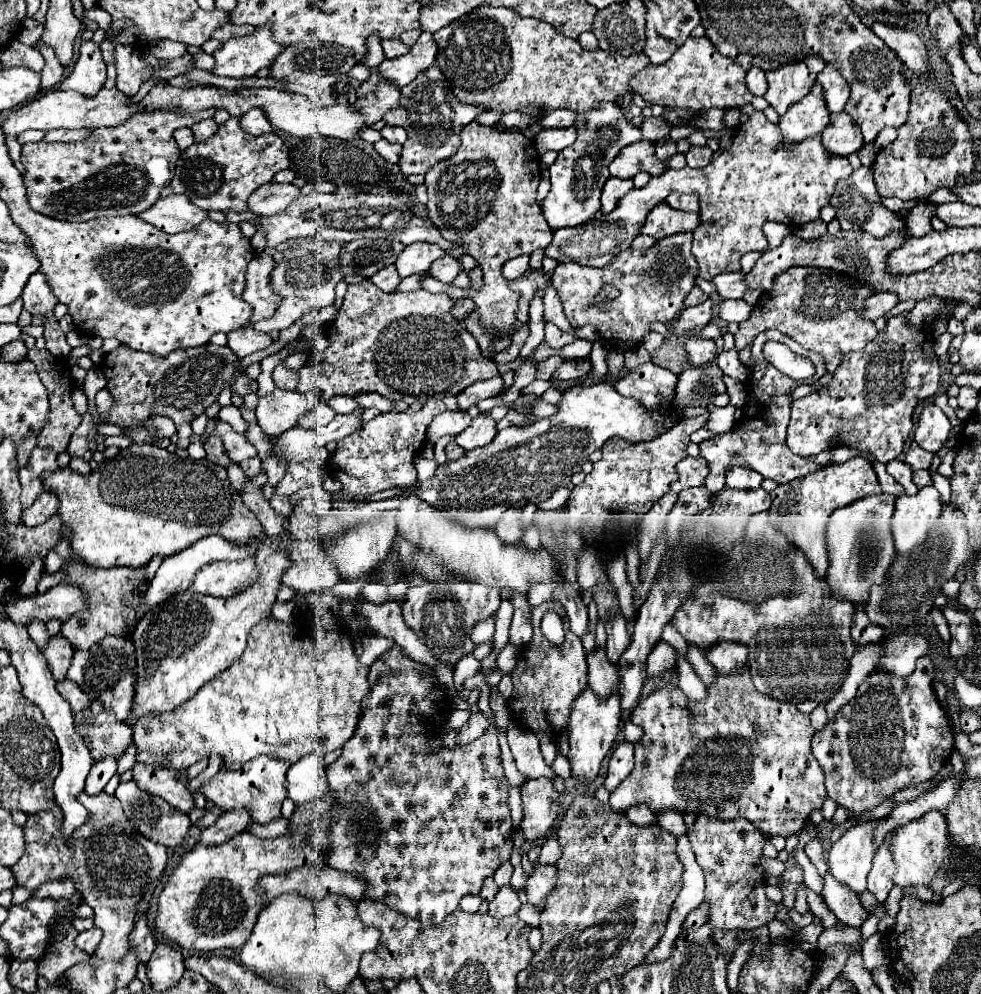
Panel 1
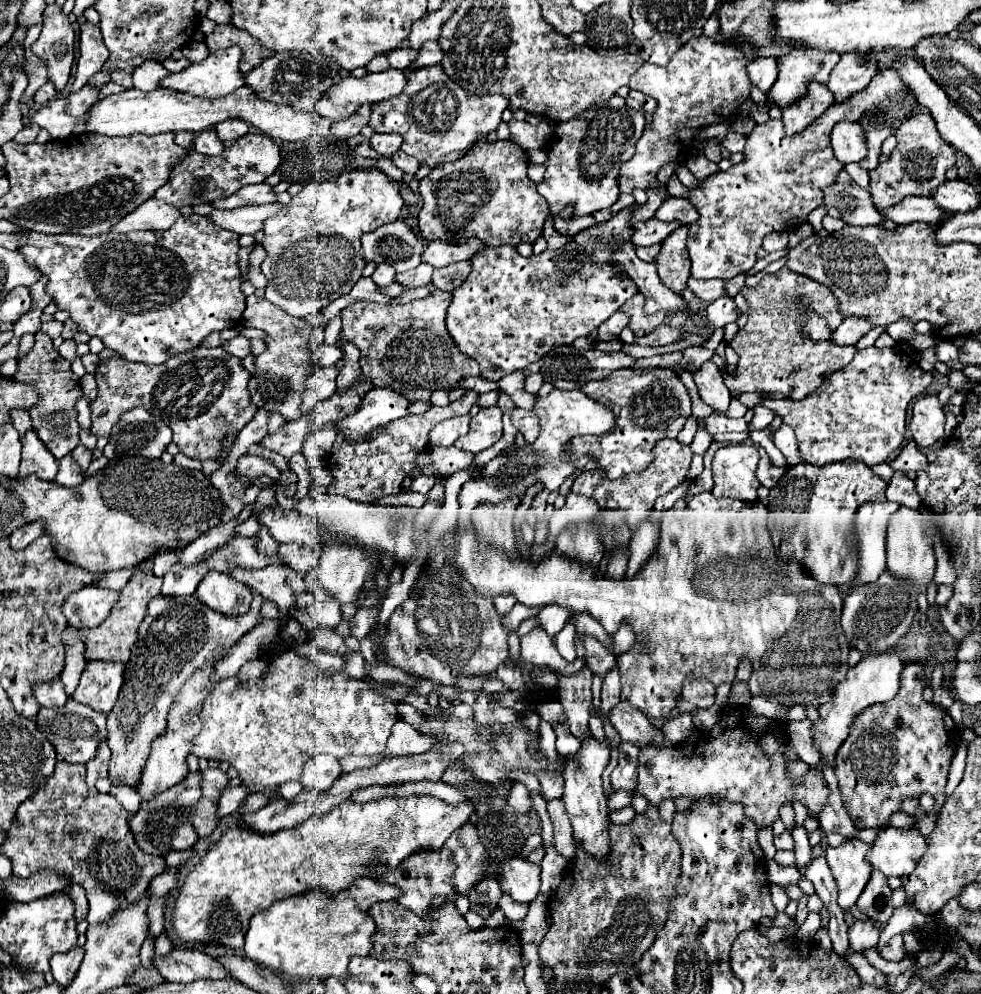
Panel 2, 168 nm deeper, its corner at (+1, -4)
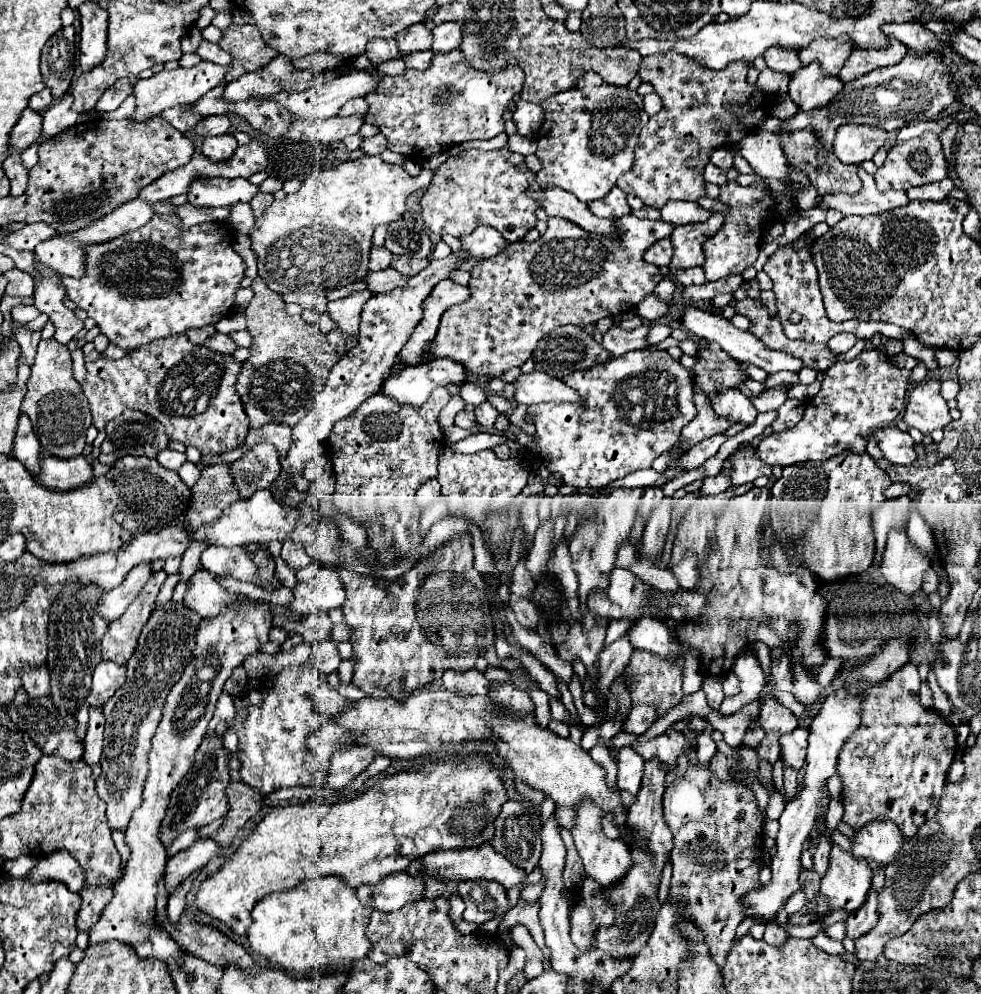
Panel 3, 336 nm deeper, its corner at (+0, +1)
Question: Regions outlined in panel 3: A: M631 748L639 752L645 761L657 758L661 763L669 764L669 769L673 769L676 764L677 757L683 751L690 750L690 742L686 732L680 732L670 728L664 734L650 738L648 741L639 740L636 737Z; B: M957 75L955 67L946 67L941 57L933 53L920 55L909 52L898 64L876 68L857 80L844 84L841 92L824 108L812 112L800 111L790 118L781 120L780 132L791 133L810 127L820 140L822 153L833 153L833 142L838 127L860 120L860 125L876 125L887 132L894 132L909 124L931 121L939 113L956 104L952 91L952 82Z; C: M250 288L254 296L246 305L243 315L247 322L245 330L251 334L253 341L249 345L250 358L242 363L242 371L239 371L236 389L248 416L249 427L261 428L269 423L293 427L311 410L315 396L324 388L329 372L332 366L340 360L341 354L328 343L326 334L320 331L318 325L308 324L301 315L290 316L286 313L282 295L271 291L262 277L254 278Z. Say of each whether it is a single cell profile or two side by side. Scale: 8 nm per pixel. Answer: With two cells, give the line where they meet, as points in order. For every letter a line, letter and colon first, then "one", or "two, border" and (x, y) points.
A: one
B: one
C: one

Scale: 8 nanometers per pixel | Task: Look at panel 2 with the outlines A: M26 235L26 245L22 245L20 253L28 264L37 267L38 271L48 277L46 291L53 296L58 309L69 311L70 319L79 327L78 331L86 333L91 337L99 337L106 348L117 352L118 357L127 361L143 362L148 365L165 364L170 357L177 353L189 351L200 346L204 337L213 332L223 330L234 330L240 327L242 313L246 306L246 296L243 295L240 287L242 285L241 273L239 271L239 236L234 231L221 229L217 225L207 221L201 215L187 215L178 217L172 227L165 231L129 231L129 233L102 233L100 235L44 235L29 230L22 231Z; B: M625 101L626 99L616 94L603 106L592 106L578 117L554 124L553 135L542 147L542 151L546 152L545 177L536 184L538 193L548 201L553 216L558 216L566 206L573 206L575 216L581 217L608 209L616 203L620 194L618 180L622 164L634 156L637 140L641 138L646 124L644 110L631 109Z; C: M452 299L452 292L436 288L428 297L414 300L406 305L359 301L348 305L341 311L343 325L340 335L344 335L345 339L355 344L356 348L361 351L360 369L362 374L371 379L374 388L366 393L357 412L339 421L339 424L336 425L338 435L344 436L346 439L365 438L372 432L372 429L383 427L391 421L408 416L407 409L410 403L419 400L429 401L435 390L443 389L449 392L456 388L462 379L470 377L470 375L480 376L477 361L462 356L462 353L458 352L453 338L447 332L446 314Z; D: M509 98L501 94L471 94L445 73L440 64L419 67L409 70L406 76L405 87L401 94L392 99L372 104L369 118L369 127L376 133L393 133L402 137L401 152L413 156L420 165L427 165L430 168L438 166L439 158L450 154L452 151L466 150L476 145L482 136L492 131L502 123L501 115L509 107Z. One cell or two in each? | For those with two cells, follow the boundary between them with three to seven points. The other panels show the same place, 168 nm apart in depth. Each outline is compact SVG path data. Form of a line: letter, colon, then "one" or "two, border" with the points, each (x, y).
A: one
B: one
C: two, border (374, 387), (377, 385), (392, 385), (403, 392), (410, 402)
D: one

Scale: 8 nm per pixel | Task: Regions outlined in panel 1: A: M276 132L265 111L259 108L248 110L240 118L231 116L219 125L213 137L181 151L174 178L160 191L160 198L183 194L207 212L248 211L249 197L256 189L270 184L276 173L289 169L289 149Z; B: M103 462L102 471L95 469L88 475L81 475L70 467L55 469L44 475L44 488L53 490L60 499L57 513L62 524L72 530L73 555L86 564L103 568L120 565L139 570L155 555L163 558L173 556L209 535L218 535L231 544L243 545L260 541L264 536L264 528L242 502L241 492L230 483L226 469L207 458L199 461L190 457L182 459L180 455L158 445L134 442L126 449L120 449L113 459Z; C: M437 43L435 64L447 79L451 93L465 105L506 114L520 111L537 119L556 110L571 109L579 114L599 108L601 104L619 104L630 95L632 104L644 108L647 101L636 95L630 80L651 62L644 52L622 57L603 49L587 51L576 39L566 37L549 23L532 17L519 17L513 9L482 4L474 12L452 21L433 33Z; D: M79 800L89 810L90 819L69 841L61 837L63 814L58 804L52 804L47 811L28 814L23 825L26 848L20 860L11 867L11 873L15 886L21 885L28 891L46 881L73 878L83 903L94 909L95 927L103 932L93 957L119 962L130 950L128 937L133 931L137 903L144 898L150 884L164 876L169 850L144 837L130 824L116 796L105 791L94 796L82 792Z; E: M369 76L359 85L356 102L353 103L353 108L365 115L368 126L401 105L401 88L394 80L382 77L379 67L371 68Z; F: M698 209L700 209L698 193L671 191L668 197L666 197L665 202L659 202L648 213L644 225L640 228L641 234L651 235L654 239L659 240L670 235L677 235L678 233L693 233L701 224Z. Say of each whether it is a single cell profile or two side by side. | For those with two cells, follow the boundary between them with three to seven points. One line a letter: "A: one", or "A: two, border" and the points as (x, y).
A: two, border (240, 118), (240, 125), (251, 134), (275, 133)
B: one
C: one
D: one
E: one
F: two, border (665, 202), (675, 208), (697, 212)

